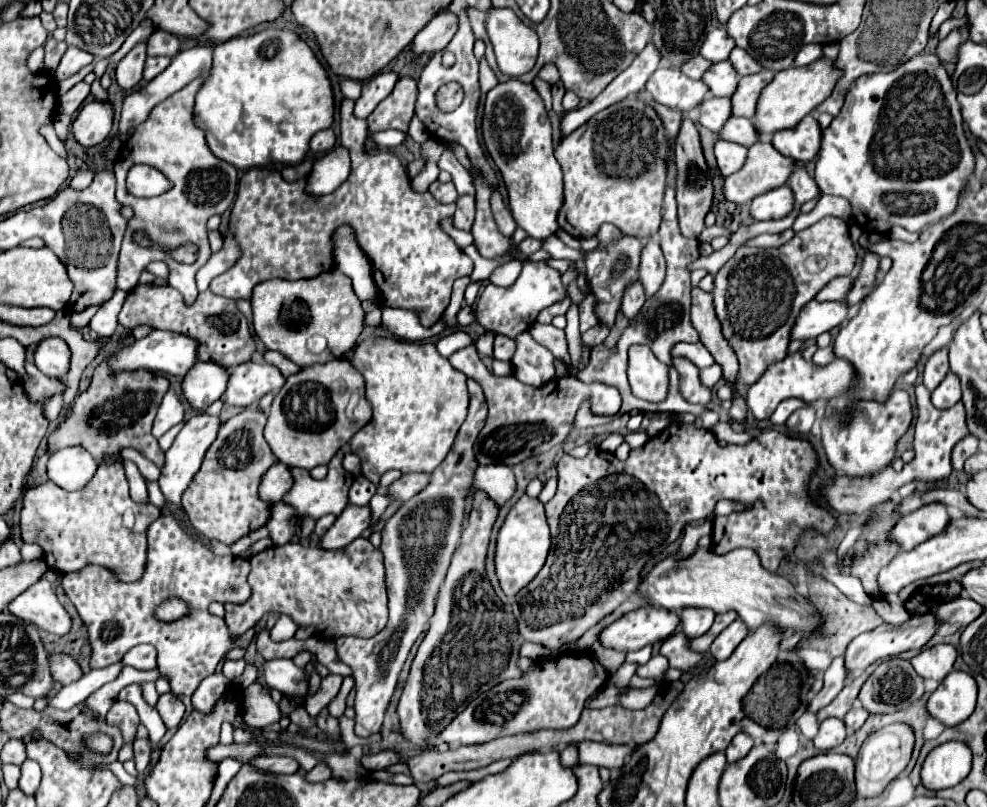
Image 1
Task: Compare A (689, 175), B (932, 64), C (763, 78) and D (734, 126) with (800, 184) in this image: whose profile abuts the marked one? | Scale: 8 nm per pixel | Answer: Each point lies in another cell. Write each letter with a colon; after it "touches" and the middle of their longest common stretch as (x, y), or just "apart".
A: apart
B: touches (816, 186)
C: apart
D: apart

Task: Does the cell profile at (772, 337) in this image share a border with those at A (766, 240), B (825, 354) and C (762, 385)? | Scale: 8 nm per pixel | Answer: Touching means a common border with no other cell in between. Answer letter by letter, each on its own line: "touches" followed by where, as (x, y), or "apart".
A: touches (772, 246)
B: apart
C: touches (765, 371)

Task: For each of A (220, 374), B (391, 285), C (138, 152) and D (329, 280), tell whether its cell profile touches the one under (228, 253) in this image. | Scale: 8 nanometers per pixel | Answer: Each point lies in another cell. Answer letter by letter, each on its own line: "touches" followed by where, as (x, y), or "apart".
A: apart
B: touches (236, 260)
C: touches (197, 271)
D: apart

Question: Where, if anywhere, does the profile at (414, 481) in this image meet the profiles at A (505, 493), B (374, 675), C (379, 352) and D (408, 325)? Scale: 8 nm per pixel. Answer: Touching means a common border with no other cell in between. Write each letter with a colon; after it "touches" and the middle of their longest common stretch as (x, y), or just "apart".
A: apart
B: touches (419, 491)
C: touches (416, 472)
D: apart

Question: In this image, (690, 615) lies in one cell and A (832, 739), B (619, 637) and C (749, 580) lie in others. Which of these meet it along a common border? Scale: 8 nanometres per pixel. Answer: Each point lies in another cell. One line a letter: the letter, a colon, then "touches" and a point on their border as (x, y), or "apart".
A: apart
B: touches (678, 619)
C: touches (698, 606)

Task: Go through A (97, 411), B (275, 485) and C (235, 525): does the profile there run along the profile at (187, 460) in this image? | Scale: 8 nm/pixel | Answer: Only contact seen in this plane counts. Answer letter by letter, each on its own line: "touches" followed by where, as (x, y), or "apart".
A: touches (164, 459)
B: apart
C: touches (200, 466)

